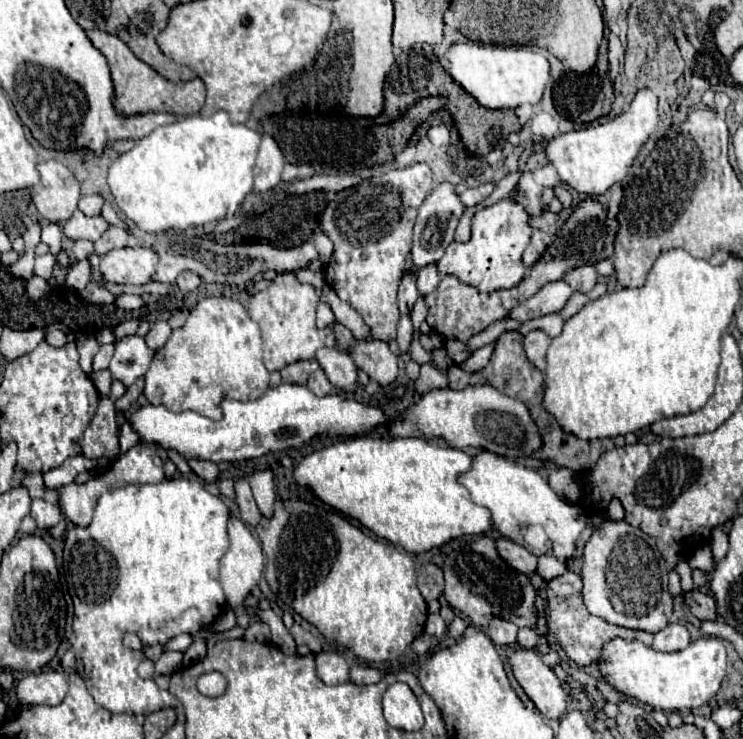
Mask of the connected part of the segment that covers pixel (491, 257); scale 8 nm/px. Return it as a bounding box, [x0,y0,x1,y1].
[437,193,533,293]

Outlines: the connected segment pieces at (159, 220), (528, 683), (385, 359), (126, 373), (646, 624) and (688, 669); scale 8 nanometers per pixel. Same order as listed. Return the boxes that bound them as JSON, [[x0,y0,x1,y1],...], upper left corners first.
[[109,111,261,233],[509,649,567,719],[331,323,399,387],[109,335,155,385],[581,519,673,633],[599,637,725,711]]

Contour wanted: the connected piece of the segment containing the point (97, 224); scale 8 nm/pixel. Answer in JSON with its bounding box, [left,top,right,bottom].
[63,211,109,241]

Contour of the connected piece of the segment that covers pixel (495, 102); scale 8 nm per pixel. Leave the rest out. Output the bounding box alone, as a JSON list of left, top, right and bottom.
[445,41,549,109]

